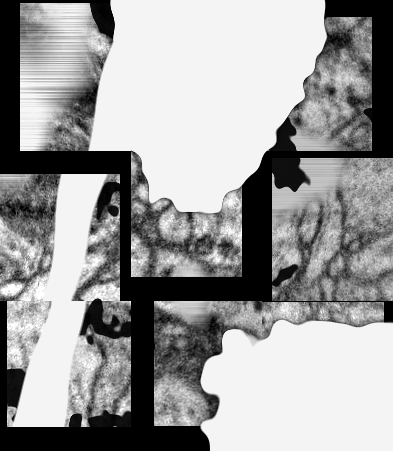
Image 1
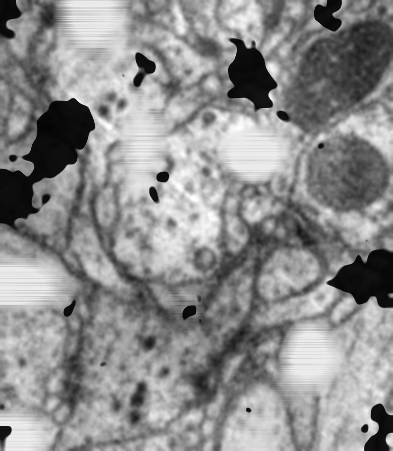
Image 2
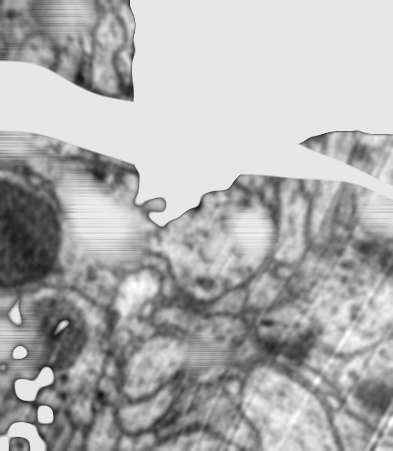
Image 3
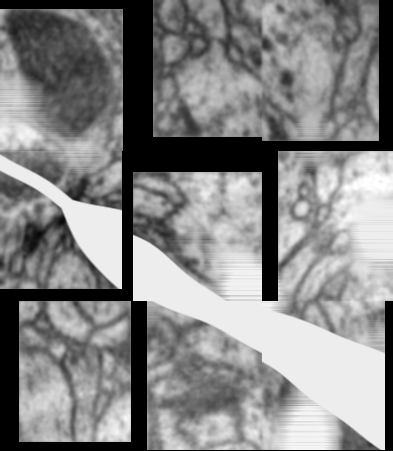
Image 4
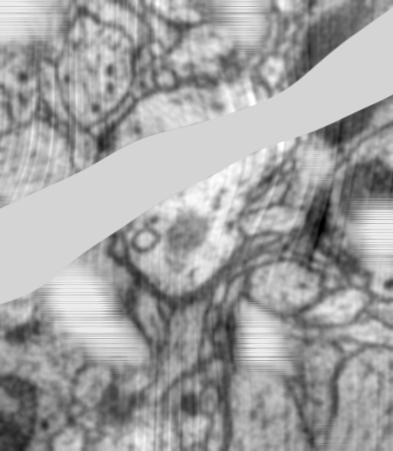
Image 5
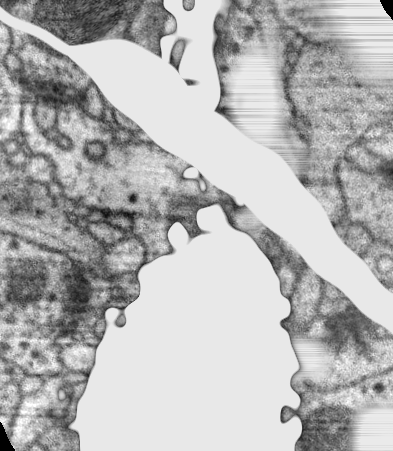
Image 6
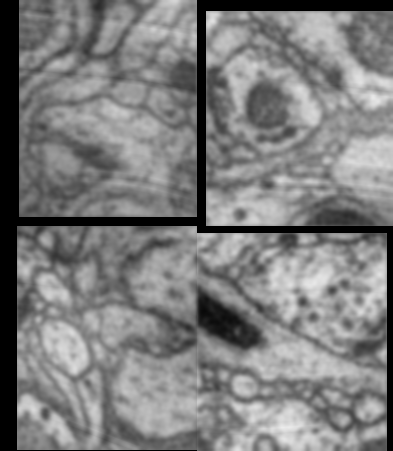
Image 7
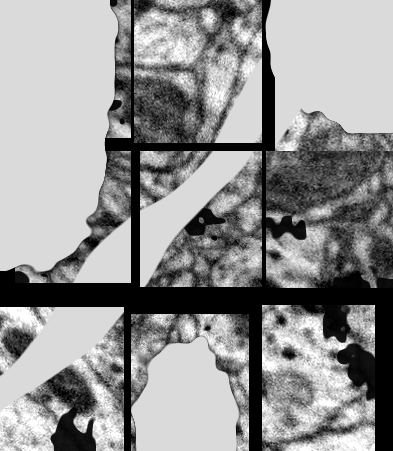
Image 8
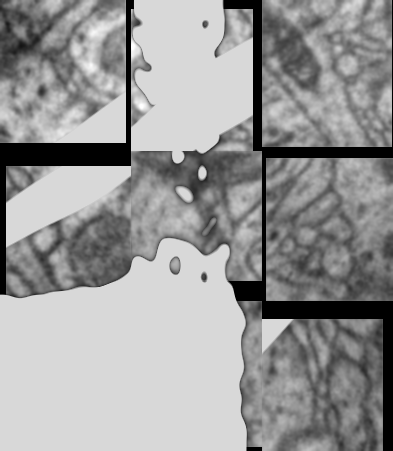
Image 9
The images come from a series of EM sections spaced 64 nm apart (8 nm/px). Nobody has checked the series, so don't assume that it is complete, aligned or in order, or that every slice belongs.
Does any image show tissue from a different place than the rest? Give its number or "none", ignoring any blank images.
8

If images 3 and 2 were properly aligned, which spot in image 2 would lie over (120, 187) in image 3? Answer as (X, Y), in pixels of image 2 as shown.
(213, 125)

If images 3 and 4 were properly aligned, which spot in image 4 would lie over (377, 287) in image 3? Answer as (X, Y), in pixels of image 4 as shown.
(277, 414)

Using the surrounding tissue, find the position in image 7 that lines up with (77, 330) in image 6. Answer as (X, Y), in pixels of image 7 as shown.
(35, 305)

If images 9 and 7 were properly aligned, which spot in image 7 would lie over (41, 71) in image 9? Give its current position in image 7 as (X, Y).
(271, 16)

